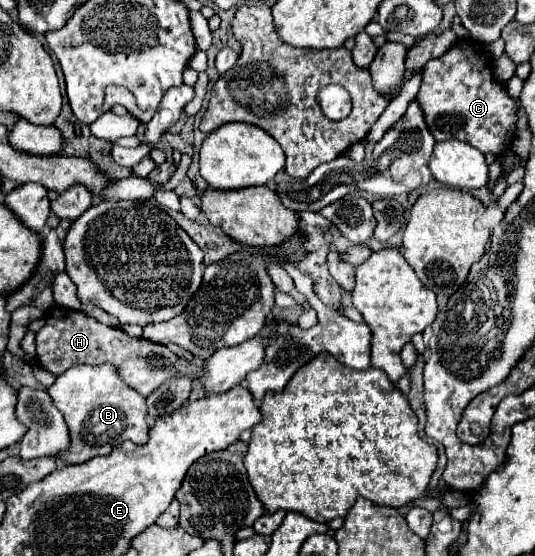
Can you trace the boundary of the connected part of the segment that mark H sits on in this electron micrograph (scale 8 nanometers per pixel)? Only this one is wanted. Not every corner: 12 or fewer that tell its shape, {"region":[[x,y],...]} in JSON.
{"region":[[55,309],[37,333],[39,365],[111,363],[149,397],[199,365],[81,311]]}

